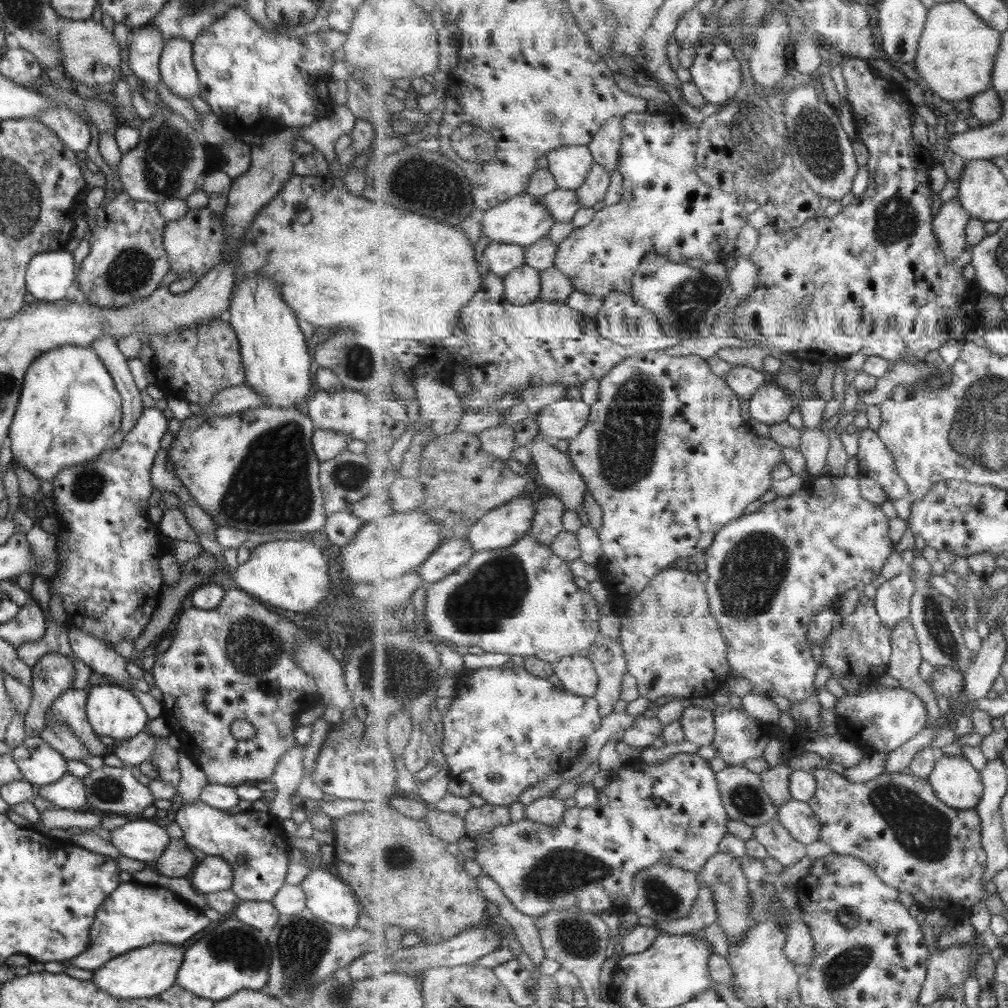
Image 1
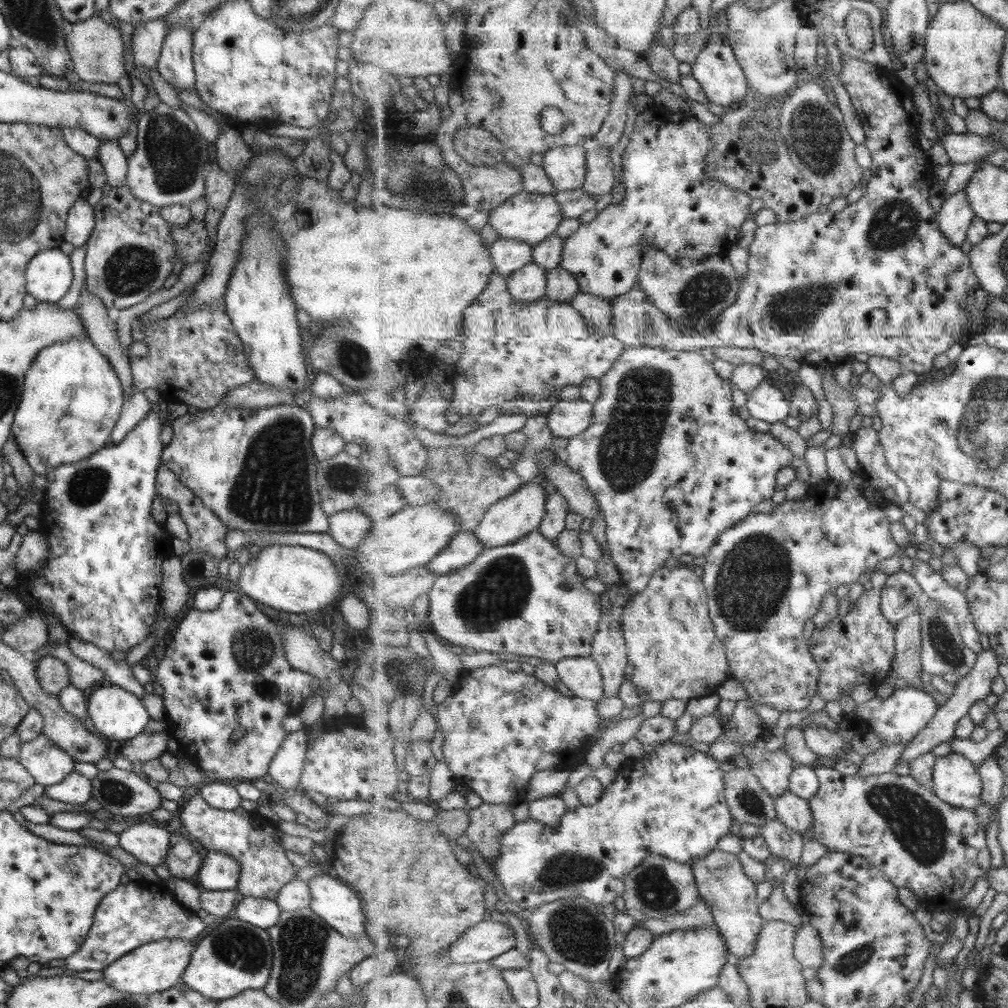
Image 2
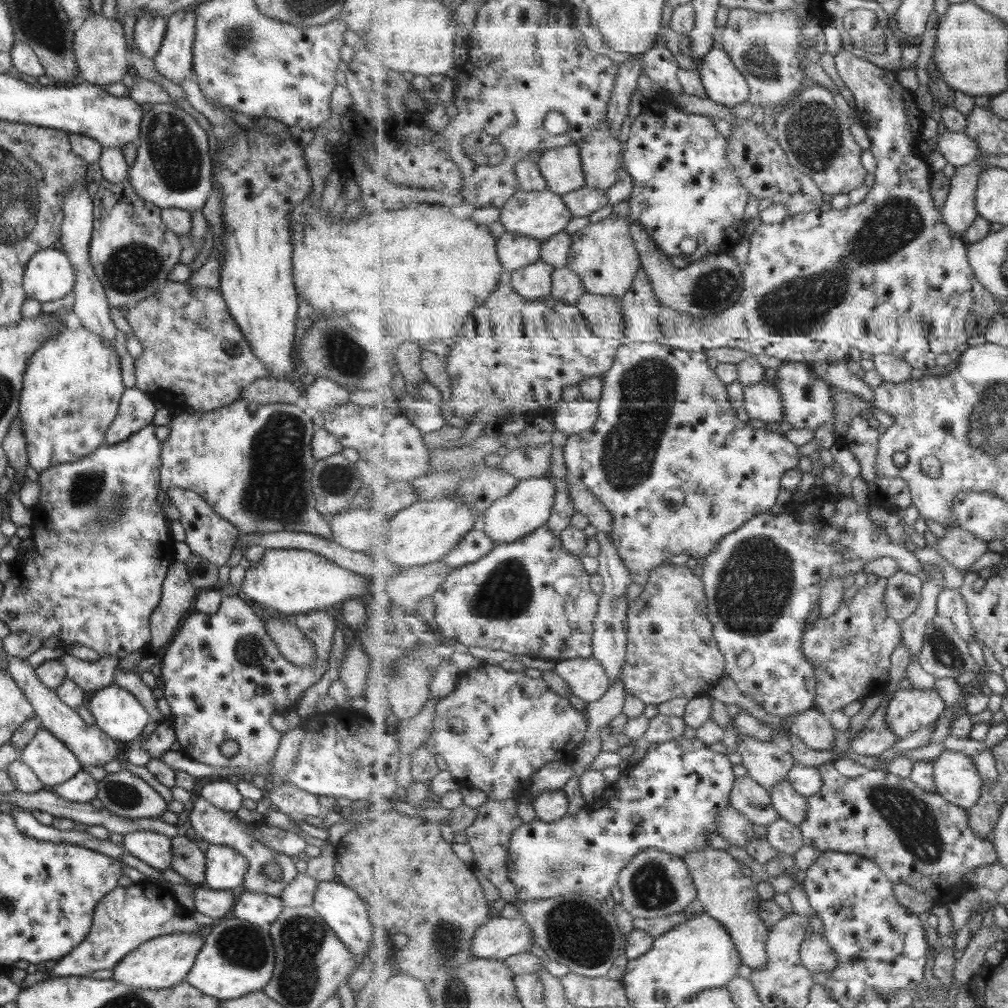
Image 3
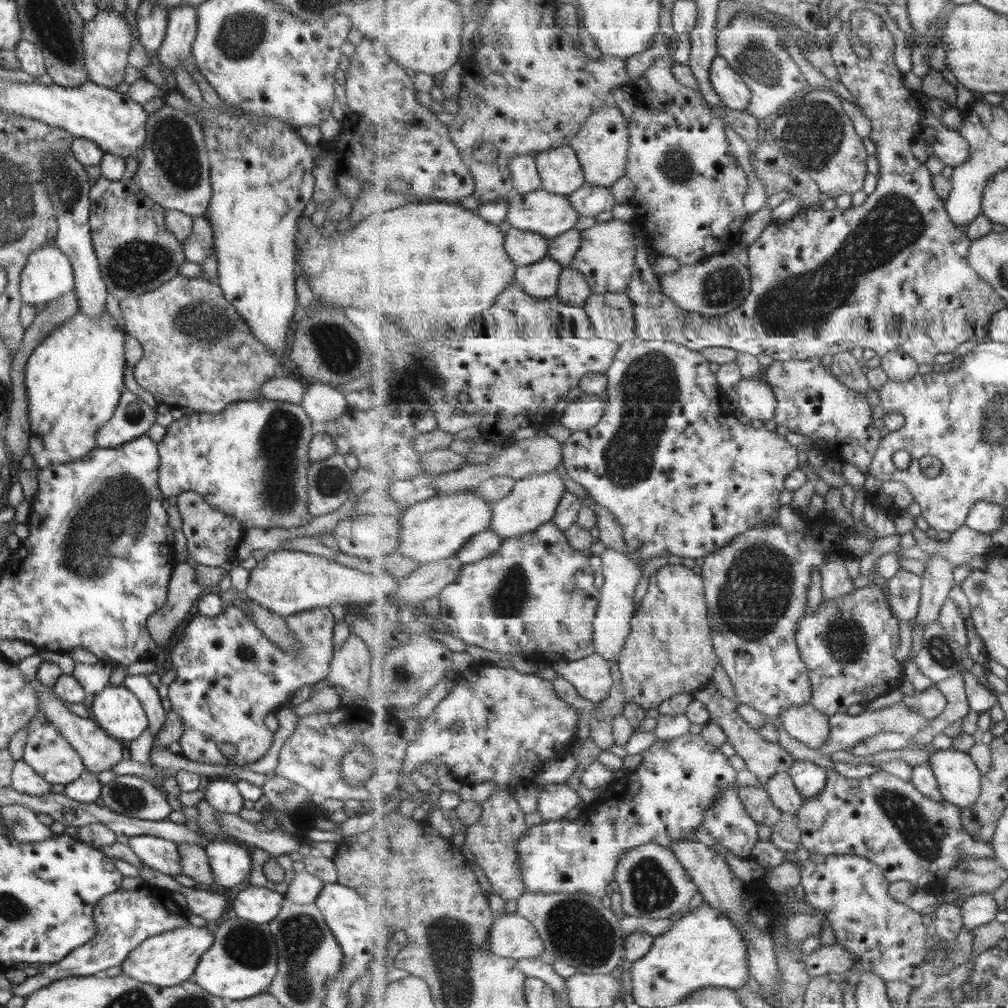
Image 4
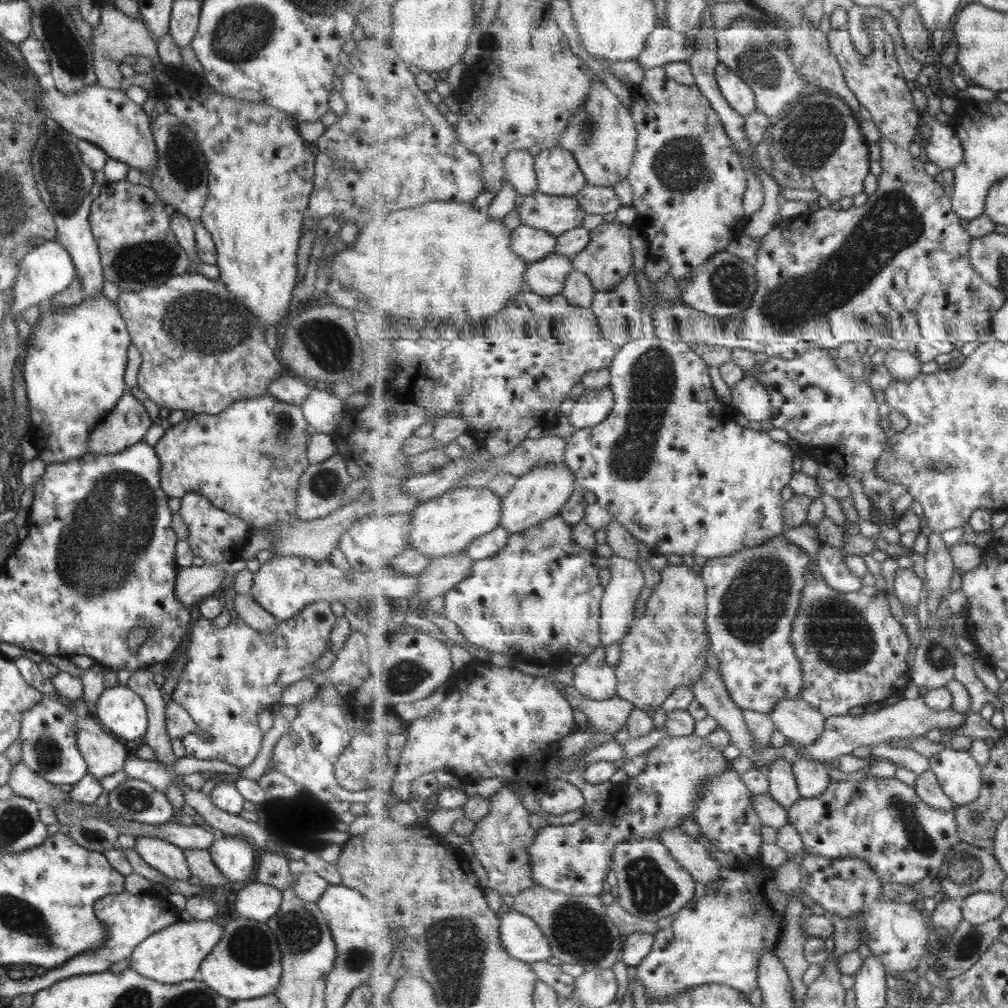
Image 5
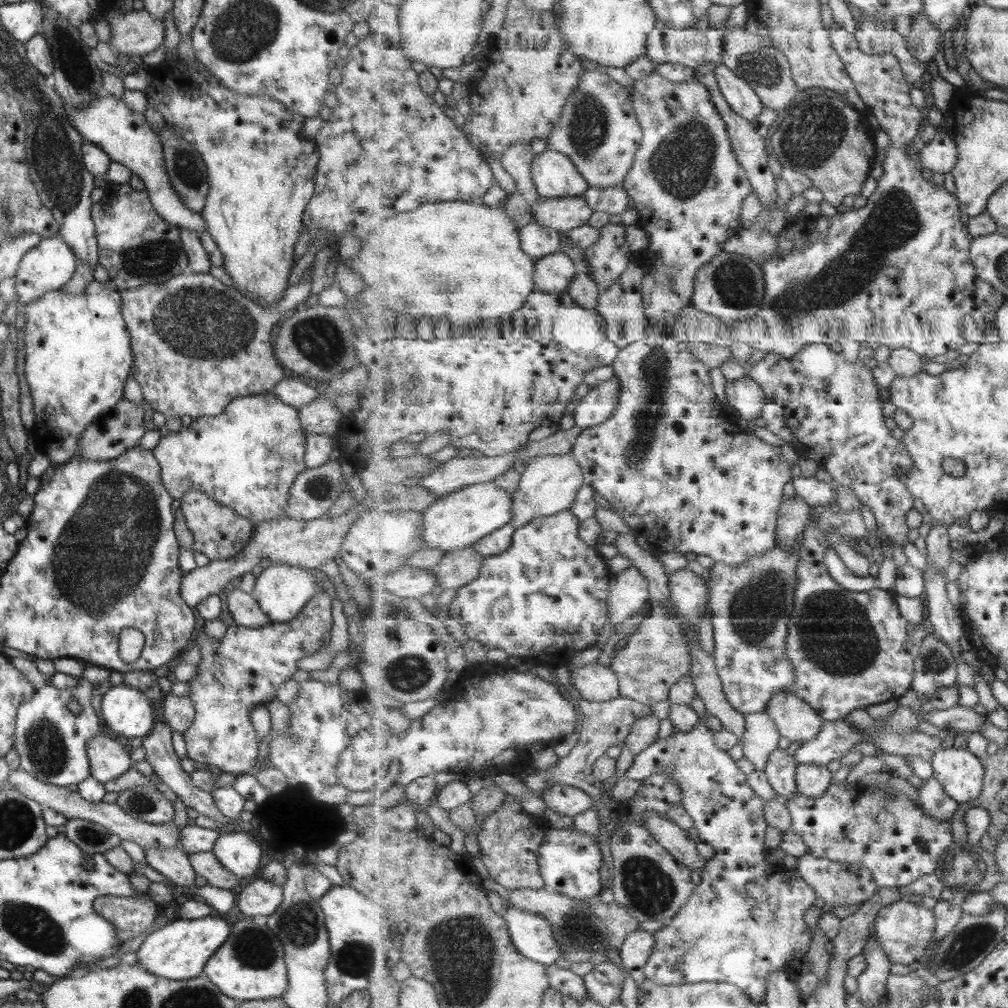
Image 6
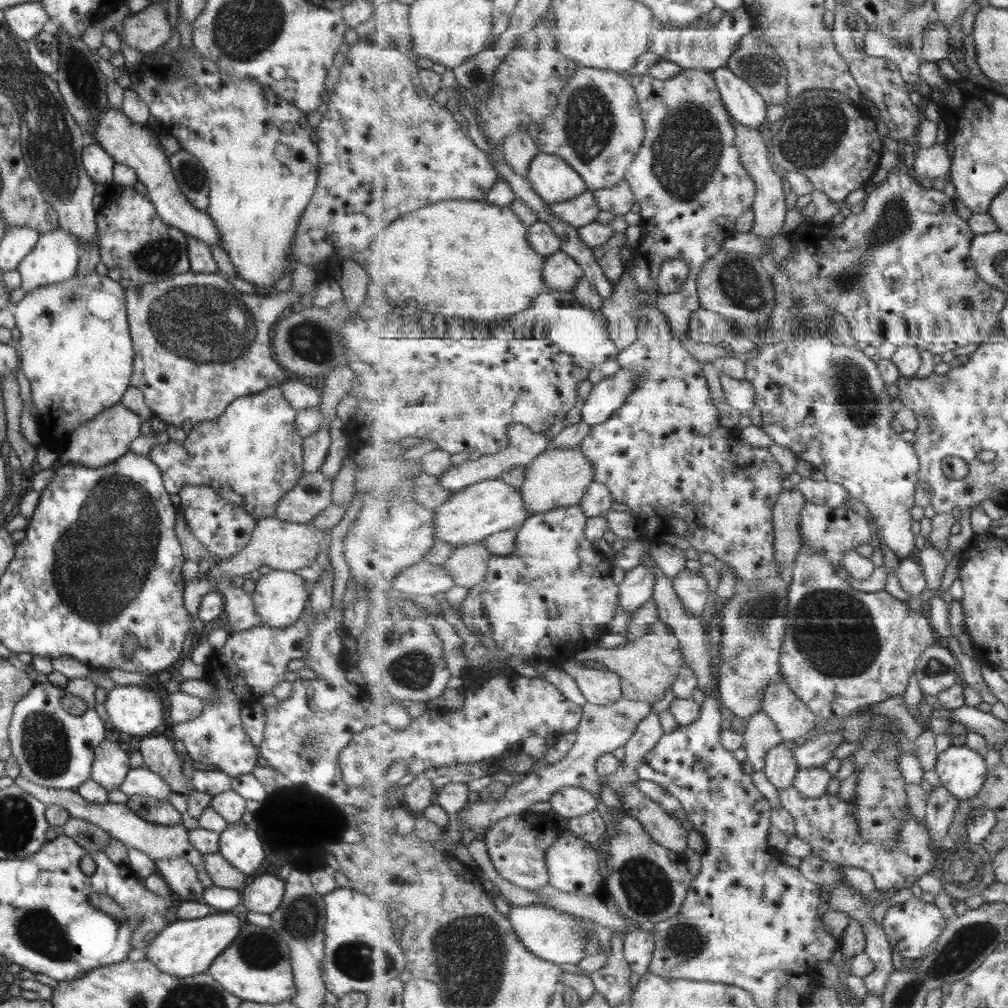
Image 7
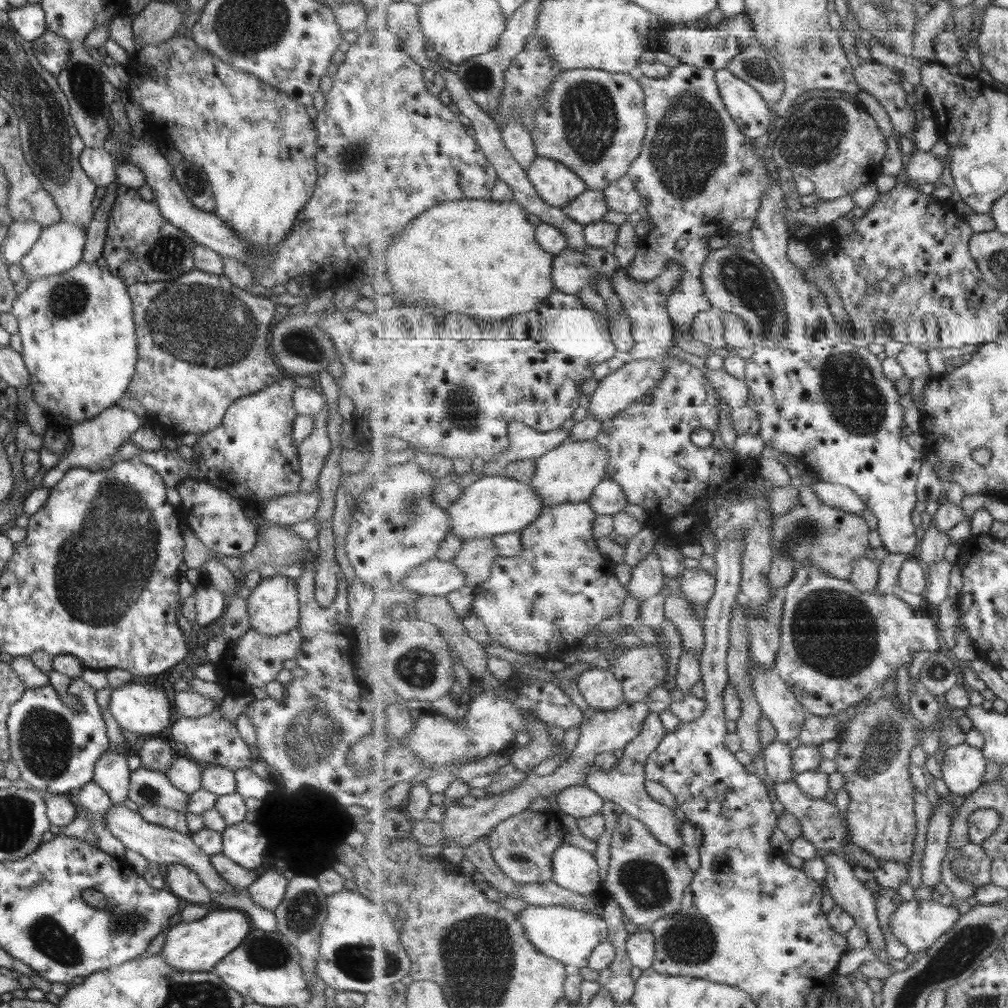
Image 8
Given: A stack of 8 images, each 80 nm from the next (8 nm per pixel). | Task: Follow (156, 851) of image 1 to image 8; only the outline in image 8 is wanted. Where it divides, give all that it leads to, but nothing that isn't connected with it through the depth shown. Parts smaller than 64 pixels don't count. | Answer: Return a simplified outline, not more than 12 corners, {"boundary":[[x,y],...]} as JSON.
{"boundary":[[181,863],[165,865],[166,889],[182,904],[202,905],[210,892]]}

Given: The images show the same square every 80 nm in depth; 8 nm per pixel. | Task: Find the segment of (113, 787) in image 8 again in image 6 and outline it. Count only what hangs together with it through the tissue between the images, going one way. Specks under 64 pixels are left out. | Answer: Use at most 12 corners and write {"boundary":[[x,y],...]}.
{"boundary":[[101,733],[84,747],[90,776],[101,784],[130,768],[129,752]]}

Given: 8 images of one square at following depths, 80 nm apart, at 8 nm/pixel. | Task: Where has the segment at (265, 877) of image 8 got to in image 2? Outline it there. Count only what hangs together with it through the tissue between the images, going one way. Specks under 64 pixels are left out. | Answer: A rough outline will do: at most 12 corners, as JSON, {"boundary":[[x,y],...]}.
{"boundary":[[243,897],[239,920],[271,928],[280,911],[274,900]]}

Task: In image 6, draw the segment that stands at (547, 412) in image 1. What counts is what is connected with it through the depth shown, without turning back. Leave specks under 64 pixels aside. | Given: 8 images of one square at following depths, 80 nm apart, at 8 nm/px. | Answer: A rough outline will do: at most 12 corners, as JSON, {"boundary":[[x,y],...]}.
{"boundary":[[616,377],[589,388],[573,408],[575,425],[597,427],[618,405]]}

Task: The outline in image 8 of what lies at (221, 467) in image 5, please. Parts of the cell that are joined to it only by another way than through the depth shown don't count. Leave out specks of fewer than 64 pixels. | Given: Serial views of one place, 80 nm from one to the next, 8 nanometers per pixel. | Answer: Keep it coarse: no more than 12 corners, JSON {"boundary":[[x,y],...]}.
{"boundary":[[297,386],[234,400],[195,456],[142,450],[166,488],[206,482],[242,505],[294,495]]}

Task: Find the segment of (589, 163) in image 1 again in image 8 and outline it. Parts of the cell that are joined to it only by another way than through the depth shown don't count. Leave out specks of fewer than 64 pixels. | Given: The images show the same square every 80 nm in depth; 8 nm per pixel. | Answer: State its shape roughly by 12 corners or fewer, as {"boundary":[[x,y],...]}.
{"boundary":[[538,157],[526,171],[541,198],[563,208],[588,189],[580,175]]}

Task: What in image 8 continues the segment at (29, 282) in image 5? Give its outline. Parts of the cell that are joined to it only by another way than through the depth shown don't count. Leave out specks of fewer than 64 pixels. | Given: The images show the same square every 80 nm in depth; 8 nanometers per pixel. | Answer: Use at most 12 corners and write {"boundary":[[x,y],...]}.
{"boundary":[[46,226],[18,262],[29,282],[73,268],[85,229]]}

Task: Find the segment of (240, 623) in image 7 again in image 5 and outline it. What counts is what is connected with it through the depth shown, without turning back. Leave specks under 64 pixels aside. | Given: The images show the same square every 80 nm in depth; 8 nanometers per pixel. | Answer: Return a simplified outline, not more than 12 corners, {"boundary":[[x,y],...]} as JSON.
{"boundary":[[237,594],[232,608],[253,630],[272,632],[279,623],[250,594]]}

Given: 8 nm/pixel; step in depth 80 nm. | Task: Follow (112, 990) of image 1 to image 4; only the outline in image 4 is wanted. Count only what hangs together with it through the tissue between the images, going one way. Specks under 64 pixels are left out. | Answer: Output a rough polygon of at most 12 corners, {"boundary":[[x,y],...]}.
{"boundary":[[188,924],[140,942],[121,974],[159,988],[190,980],[213,936]]}

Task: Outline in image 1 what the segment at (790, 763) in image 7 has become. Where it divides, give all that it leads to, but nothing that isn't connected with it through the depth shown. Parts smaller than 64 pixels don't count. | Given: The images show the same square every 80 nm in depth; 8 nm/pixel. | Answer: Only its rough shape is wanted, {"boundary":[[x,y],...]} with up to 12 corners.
{"boundary":[[790,797],[777,820],[808,847],[822,824],[808,802]]}

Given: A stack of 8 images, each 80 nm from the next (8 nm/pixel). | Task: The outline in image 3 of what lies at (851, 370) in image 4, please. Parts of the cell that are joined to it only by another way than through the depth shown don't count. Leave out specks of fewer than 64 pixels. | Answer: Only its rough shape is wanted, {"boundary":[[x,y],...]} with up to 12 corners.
{"boundary":[[846,357],[829,362],[832,386],[874,402],[876,389],[845,369]]}

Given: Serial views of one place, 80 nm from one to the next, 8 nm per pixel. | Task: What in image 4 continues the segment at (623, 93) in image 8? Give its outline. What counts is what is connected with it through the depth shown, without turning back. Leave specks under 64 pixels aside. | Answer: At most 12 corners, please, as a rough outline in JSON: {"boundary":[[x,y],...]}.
{"boundary":[[610,102],[569,145],[586,182],[611,187],[626,175],[629,123]]}

